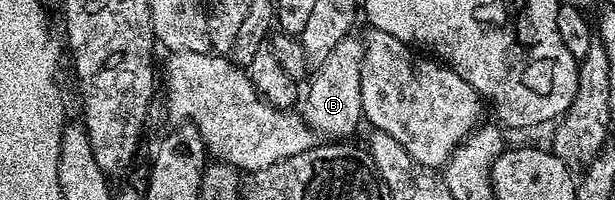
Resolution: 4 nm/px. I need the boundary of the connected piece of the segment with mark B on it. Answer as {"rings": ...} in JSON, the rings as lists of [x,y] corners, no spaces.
{"rings":[[[349,34],[342,39],[328,54],[328,58],[317,65],[318,73],[311,75],[308,80],[310,89],[305,89],[304,104],[306,112],[304,119],[306,125],[315,134],[324,135],[326,138],[350,138],[358,128],[358,123],[363,123],[362,99],[360,98],[360,74],[362,73],[362,59],[364,58],[364,44],[354,34]]]}

